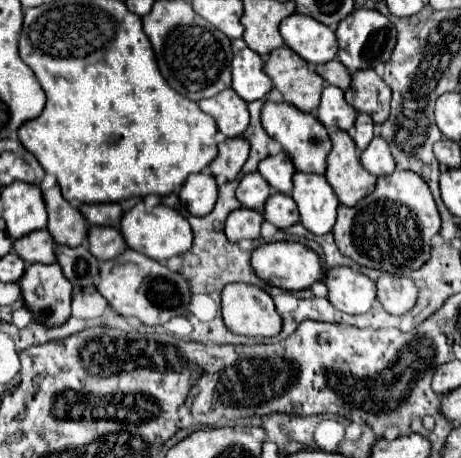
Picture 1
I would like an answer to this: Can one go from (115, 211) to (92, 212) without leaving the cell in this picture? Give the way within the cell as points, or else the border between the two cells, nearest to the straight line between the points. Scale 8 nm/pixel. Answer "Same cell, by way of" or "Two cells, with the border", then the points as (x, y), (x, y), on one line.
Same cell, by way of (104, 209)

